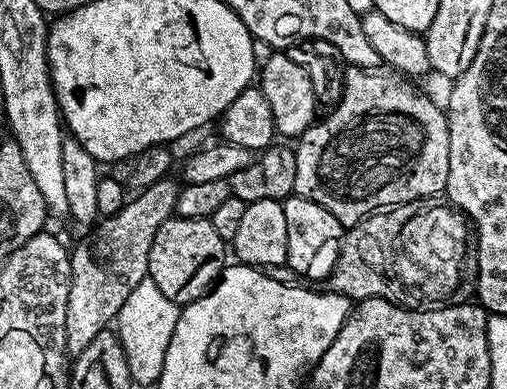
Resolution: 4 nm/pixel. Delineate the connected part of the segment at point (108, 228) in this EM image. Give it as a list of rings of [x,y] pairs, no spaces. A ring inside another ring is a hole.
[[[168,177],[157,181],[153,185],[142,188],[138,193],[124,202],[119,212],[100,218],[90,228],[91,231],[79,244],[70,248],[71,256],[71,284],[69,285],[69,305],[65,309],[65,341],[68,356],[74,357],[85,353],[89,341],[97,337],[97,333],[108,330],[110,321],[118,320],[121,305],[129,298],[129,293],[141,285],[141,281],[148,278],[149,249],[153,249],[153,237],[157,237],[157,229],[165,225],[167,219],[175,215],[175,206],[179,196],[180,184],[174,183],[174,178]]]

